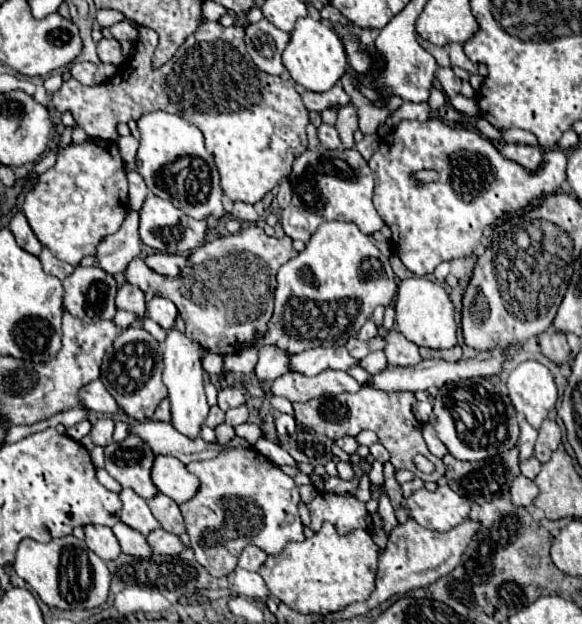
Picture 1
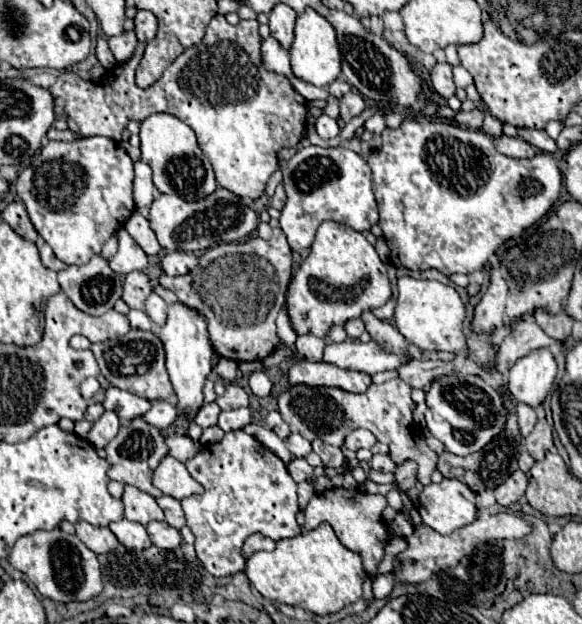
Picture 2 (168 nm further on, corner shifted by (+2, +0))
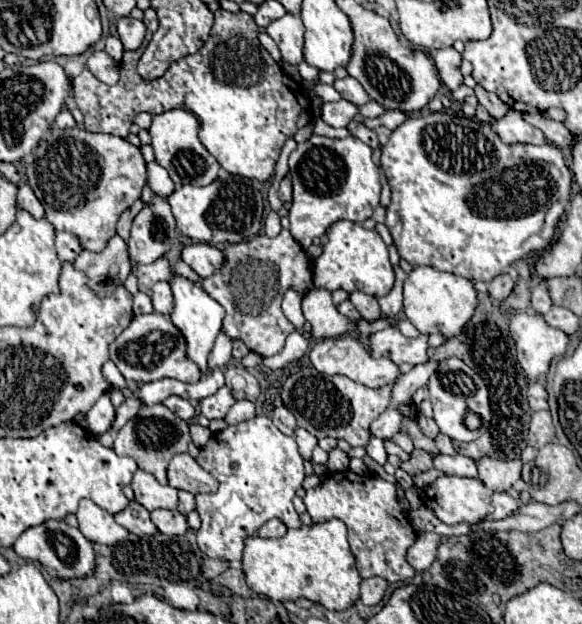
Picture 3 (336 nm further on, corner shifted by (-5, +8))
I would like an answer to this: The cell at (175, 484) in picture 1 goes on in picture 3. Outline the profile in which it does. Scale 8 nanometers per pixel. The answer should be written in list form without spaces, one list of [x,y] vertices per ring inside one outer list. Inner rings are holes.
[[[176,454],[168,466],[168,484],[178,490],[186,490],[192,494],[214,492],[218,488],[216,480],[198,466],[198,462],[190,454]]]

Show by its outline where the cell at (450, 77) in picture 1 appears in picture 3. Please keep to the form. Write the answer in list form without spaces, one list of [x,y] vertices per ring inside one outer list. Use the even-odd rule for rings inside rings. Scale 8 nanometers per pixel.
[[[454,46],[442,48],[434,54],[434,64],[438,68],[438,74],[444,82],[444,86],[448,86],[450,90],[456,90],[462,84],[462,72],[460,72],[460,52]]]

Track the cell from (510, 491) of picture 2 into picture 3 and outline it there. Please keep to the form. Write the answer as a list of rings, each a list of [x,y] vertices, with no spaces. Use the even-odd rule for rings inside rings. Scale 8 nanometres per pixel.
[[[484,456],[484,460],[478,462],[478,474],[486,488],[494,492],[508,492],[518,480],[520,480],[522,460],[492,460]]]

